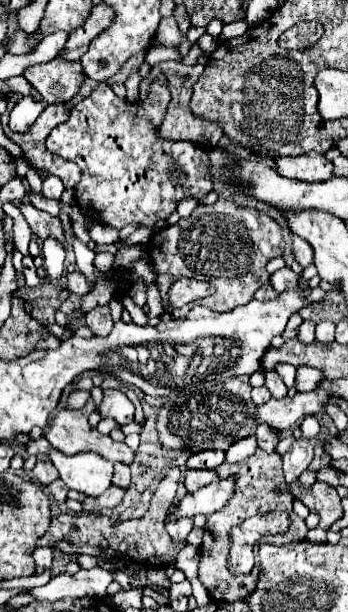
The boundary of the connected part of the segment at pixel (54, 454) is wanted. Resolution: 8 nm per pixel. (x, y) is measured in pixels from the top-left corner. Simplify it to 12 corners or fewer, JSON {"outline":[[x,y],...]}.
{"outline":[[45,437],[26,446],[48,455],[70,489],[96,497],[112,485],[114,465],[98,453],[64,455]]}

